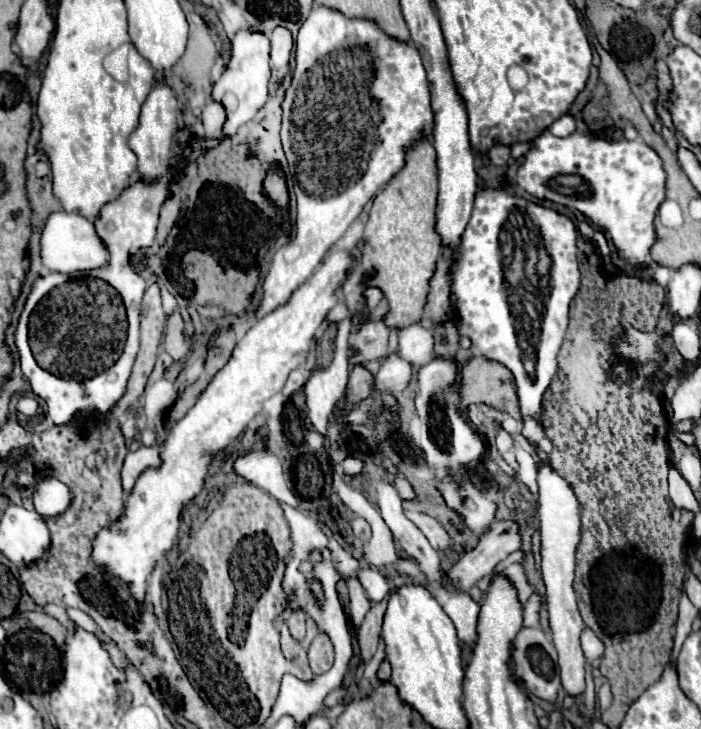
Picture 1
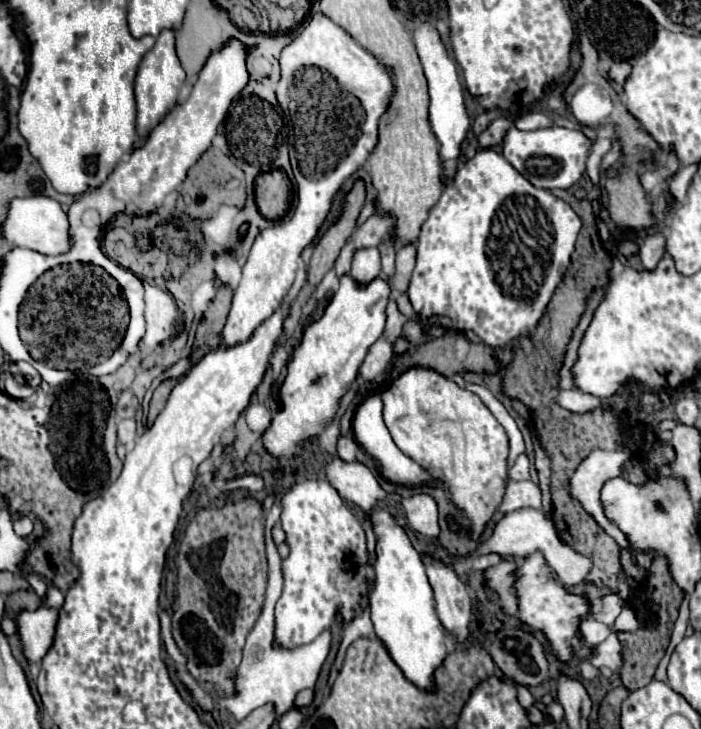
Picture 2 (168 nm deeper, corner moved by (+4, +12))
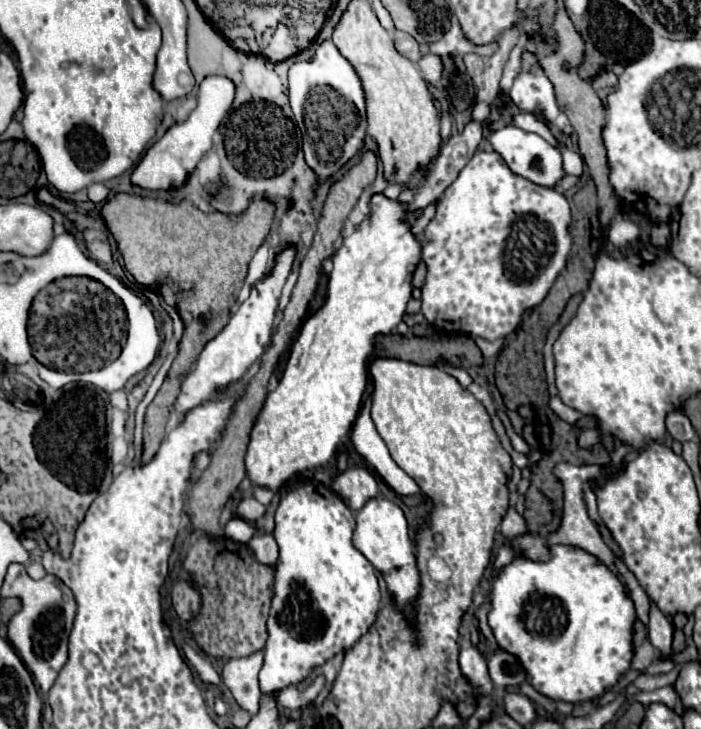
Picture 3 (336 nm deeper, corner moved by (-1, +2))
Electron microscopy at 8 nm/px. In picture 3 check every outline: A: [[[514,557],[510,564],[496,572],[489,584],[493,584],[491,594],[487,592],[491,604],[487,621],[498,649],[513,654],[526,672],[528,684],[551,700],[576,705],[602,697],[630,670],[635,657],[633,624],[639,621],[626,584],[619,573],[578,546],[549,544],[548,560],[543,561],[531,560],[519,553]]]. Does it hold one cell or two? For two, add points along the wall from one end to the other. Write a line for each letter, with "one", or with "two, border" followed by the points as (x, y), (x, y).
A: one

